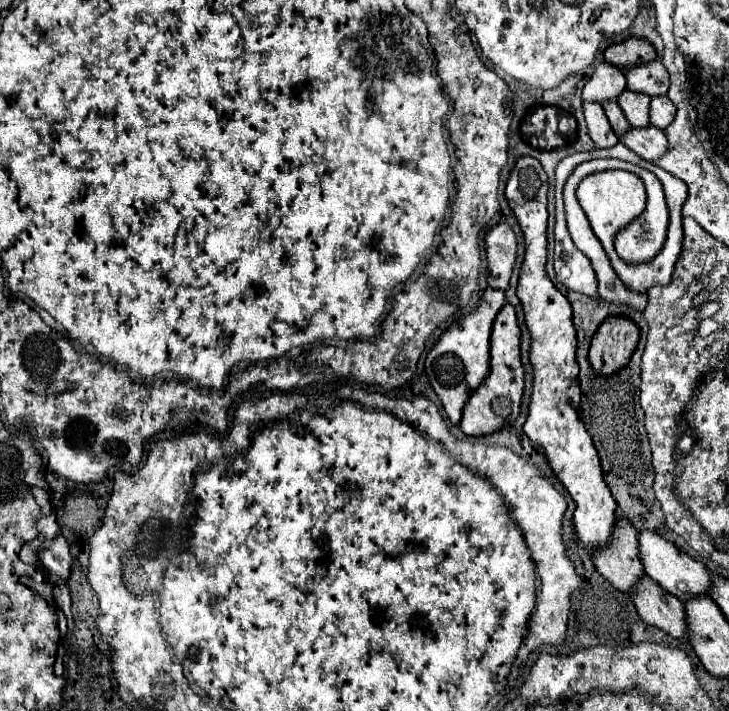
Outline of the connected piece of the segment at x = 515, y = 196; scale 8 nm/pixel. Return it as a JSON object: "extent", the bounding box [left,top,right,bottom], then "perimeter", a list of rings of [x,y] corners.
{"extent":[504,156,616,552],"perimeter":[[[522,156],[510,172],[504,194],[522,228],[526,248],[516,290],[530,332],[530,364],[534,370],[534,384],[524,432],[534,444],[544,448],[550,468],[576,502],[574,528],[582,544],[592,552],[594,548],[606,546],[610,542],[616,520],[616,500],[612,498],[602,478],[596,448],[592,444],[592,438],[588,438],[588,432],[580,418],[576,330],[572,326],[572,308],[568,298],[552,284],[544,268],[548,220],[546,192],[548,182],[542,164],[532,156]]]}

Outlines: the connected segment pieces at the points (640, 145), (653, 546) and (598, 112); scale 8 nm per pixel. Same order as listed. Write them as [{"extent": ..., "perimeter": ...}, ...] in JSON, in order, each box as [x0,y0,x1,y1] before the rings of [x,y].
[{"extent":[620,126,668,162],"perimeter":[[[646,126],[646,128],[630,128],[620,136],[620,142],[624,146],[628,146],[630,150],[634,150],[640,158],[654,162],[658,156],[662,156],[668,148],[668,140],[664,136],[662,130],[654,128],[654,126]]]},{"extent":[638,530,712,602],"perimeter":[[[640,530],[638,532],[638,546],[640,546],[640,560],[644,564],[644,572],[658,582],[664,590],[678,596],[682,602],[690,600],[698,594],[708,594],[712,586],[712,572],[706,570],[706,566],[694,558],[690,558],[684,550],[680,550],[674,542],[658,536],[652,530]]]},{"extent":[584,102,618,148],"perimeter":[[[584,102],[584,116],[586,116],[586,124],[588,124],[588,132],[590,138],[594,140],[594,144],[598,148],[610,148],[614,144],[618,144],[618,136],[614,134],[604,108],[596,102]]]}]

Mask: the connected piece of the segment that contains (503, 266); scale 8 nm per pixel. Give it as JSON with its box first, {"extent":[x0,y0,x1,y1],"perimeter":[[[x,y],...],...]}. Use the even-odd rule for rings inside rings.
{"extent":[486,224,516,290],"perimeter":[[[496,224],[488,230],[486,238],[486,260],[488,260],[488,286],[506,290],[516,260],[516,236],[508,224]]]}

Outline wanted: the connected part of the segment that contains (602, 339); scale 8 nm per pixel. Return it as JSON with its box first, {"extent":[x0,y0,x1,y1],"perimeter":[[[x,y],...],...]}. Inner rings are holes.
{"extent":[590,316,640,374],"perimeter":[[[608,316],[600,328],[596,330],[596,334],[592,336],[592,344],[590,344],[590,362],[592,368],[598,374],[612,374],[618,368],[626,366],[630,360],[630,354],[636,350],[640,338],[640,328],[626,316]]]}

